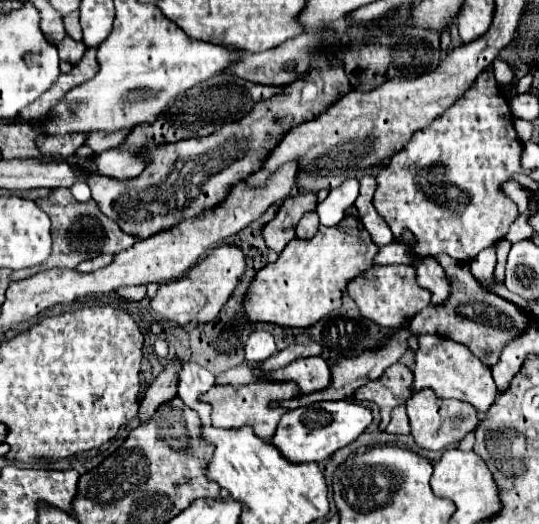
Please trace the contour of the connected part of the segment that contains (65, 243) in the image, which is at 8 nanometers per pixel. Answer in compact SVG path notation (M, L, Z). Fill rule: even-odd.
M55 188L49 192L49 196L39 198L37 204L53 220L51 224L53 250L51 250L49 262L45 262L43 268L75 268L83 260L95 258L99 254L119 254L121 250L127 250L129 246L135 244L135 238L131 234L125 234L117 226L117 222L107 218L99 210L95 200L77 202L69 188Z

